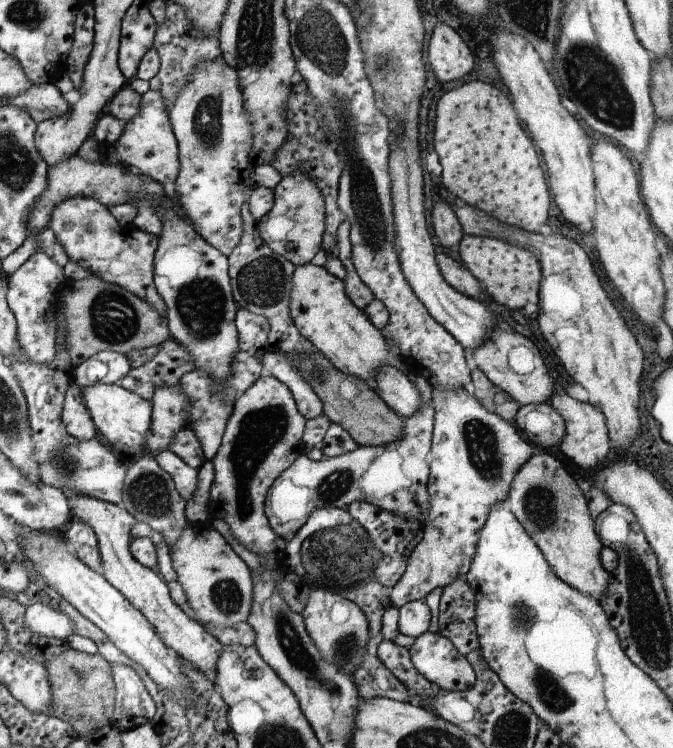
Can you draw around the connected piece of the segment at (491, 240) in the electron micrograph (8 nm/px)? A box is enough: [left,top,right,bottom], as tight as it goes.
[457,235,542,310]

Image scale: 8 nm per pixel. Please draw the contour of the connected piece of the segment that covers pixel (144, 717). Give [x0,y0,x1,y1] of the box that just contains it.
[115,665,158,732]

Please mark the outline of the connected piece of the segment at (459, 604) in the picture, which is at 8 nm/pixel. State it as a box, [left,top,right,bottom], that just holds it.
[439,577,479,656]

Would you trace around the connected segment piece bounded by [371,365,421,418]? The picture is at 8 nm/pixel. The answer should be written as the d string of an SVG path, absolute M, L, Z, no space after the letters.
M388 365L379 372L378 379L371 383L376 393L401 418L418 412L421 396L414 383L394 365Z

